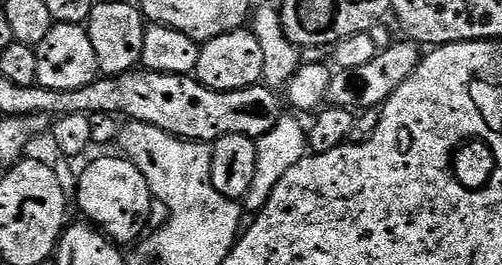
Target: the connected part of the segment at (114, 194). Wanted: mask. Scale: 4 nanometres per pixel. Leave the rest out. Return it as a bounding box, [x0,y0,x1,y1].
[73,156,153,244]

